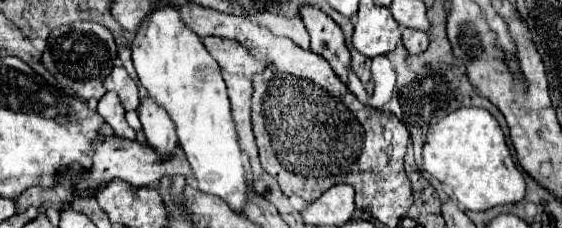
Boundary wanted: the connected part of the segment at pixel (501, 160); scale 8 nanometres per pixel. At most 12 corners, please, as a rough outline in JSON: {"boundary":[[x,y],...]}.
{"boundary":[[483,108],[431,126],[423,166],[473,212],[525,198]]}

